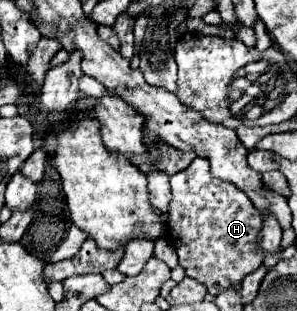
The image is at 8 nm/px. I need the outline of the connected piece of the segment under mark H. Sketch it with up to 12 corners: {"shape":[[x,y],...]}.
{"shape":[[195,157],[171,177],[167,235],[219,295],[263,265],[261,213]]}

